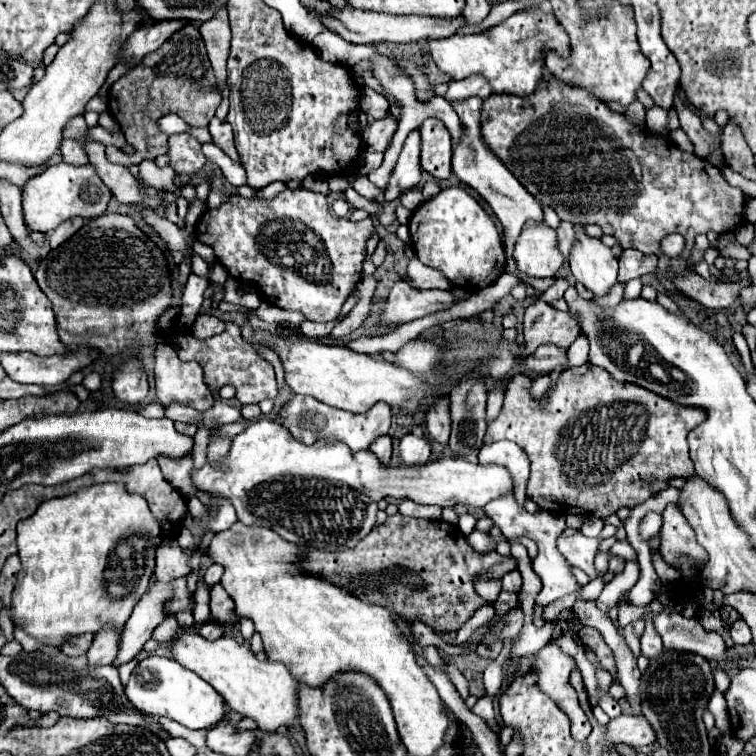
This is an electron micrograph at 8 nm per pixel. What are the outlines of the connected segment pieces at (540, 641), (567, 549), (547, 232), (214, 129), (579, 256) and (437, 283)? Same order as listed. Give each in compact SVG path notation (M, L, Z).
M535 623L523 625L521 637L513 643L511 655L525 655L525 657L535 655L539 649L543 649L549 643L551 629L553 629L551 623L545 623L543 627L535 627Z
M579 531L571 537L565 537L563 539L563 555L565 559L573 565L573 567L579 567L583 569L591 579L597 579L597 577L603 577L601 571L595 569L595 551L601 543L599 537L591 539L591 537L585 537L581 535Z
M529 221L515 245L517 267L531 277L555 277L565 261L557 247L557 231L545 221Z
M211 119L211 125L209 125L209 133L213 135L213 141L219 149L223 149L225 153L229 153L231 159L239 159L237 157L237 151L235 151L235 145L233 145L233 129L229 127L227 121L219 121L219 119Z
M575 225L575 243L569 253L569 265L571 265L573 277L579 283L583 283L587 289L591 289L595 293L595 297L605 295L609 291L609 287L613 287L617 283L617 257L611 253L611 247L603 245L595 237L589 237L585 233L583 225Z
M411 259L407 267L407 275L413 279L413 283L419 289L453 289L453 283L449 283L441 271L423 265L419 259Z

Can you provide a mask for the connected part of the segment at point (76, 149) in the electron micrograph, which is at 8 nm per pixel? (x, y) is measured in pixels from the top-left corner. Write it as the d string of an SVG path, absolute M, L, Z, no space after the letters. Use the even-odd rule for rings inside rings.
M65 139L65 143L61 143L61 155L63 161L67 161L69 165L89 163L87 155L85 155L85 149L77 141L71 141L71 139Z

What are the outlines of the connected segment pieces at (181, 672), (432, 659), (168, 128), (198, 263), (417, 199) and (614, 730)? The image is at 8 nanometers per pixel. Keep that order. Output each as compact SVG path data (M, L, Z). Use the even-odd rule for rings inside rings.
M149 655L147 659L139 661L135 667L129 683L127 683L127 699L133 703L135 709L141 713L149 713L153 717L169 717L177 723L181 723L187 729L213 729L225 719L227 707L225 699L199 675L193 675L191 671L183 669L177 661L159 657L159 655ZM149 669L153 675L153 683L145 683L141 677L141 671Z
M425 647L425 649L423 649L423 653L425 653L425 659L427 659L433 667L437 667L437 669L443 669L443 671L445 671L443 659L441 659L441 655L439 655L439 651L437 651L435 647Z
M163 117L163 121L159 123L159 127L161 127L161 131L165 131L167 135L189 131L189 125L187 125L181 117Z
M197 254L192 255L192 272L208 280L209 265Z
M414 189L405 190L400 196L401 204L411 212L416 211L423 200L422 192L418 189L416 193Z
M621 715L617 719L611 719L607 725L607 737L613 745L617 743L627 743L635 749L653 745L657 741L653 727L645 717L637 715Z

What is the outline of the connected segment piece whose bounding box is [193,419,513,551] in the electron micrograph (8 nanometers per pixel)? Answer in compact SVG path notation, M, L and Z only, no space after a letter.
M257 419L255 423L251 423L247 427L247 431L243 431L241 435L237 435L233 439L233 445L231 445L231 451L225 459L225 465L229 467L229 471L221 471L221 469L215 469L211 467L209 463L205 463L203 469L195 471L193 473L193 485L199 489L199 491L205 491L205 493L217 493L217 495L223 495L225 499L229 499L237 511L237 519L245 525L263 525L263 527L269 527L273 531L277 531L285 541L291 541L291 543L297 543L297 545L307 545L309 549L321 549L321 551L341 551L341 549L349 549L349 547L355 547L367 533L365 529L371 529L375 525L375 515L377 515L377 503L385 497L393 497L393 499L411 499L415 503L421 503L421 505L439 505L439 507L453 507L457 503L461 505L471 505L471 507L485 507L487 501L495 499L495 497L501 497L501 493L507 493L507 491L513 491L513 483L511 483L511 477L507 473L507 469L501 469L501 465L479 465L479 463L469 463L461 457L443 457L443 459L435 459L435 461L429 461L425 465L415 465L415 467L389 467L389 465L383 465L369 449L365 451L351 451L345 443L331 443L331 441L325 441L325 439L319 439L315 441L313 445L305 445L301 441L297 441L283 425L271 421L271 419Z

